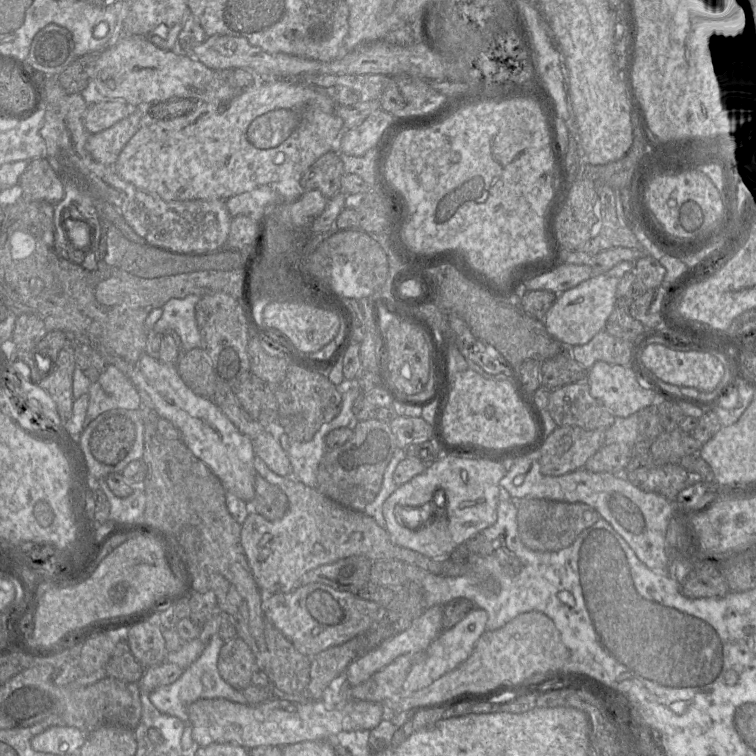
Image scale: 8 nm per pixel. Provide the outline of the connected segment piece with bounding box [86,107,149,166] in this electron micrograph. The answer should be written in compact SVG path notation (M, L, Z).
M148 107L135 108L127 117L110 128L91 134L86 142L86 149L92 158L106 166L113 166L122 149L132 136L148 120Z

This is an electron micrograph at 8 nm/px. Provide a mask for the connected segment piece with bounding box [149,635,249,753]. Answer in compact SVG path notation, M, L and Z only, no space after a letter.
M215 635L204 647L202 654L191 665L184 669L182 675L172 684L161 686L149 693L152 704L162 713L179 718L184 724L184 731L181 737L181 748L184 753L189 753L195 748L192 738L192 723L189 718L189 706L199 699L223 698L234 703L249 704L243 692L236 690L223 680L220 676L217 661L219 652L224 640Z

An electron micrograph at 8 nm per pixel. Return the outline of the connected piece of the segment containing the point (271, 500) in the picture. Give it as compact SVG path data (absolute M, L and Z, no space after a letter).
M258 474L255 478L255 496L248 505L250 512L256 512L268 520L282 518L289 508L284 492Z

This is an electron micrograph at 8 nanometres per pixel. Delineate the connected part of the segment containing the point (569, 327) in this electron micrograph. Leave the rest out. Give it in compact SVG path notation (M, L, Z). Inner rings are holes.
M597 273L559 294L544 317L544 325L548 333L565 348L588 343L598 332L605 330L606 322L616 307L618 283L618 277Z

